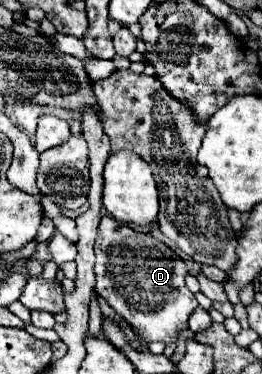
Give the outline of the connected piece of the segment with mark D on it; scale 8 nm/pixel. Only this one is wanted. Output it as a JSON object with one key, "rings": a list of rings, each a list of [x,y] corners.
{"rings":[[[102,216],[96,252],[96,292],[134,328],[144,344],[162,342],[166,346],[176,344],[182,330],[188,328],[190,314],[198,308],[196,296],[186,288],[188,268],[180,256],[170,248],[142,232],[132,230],[116,222],[110,216]]]}

